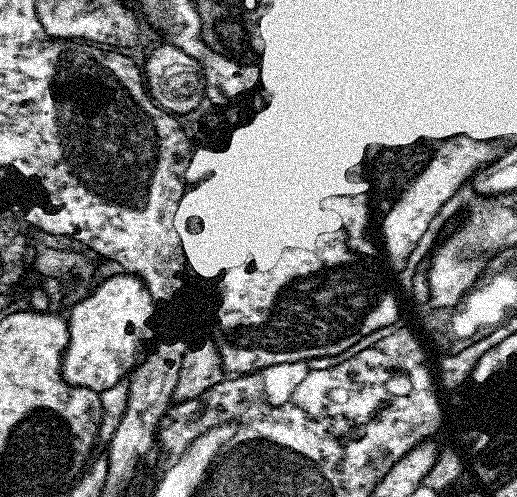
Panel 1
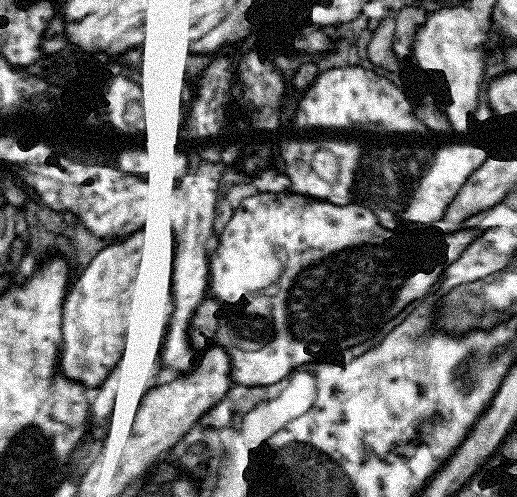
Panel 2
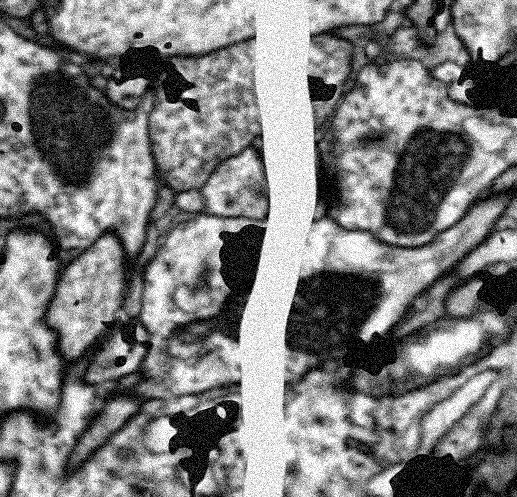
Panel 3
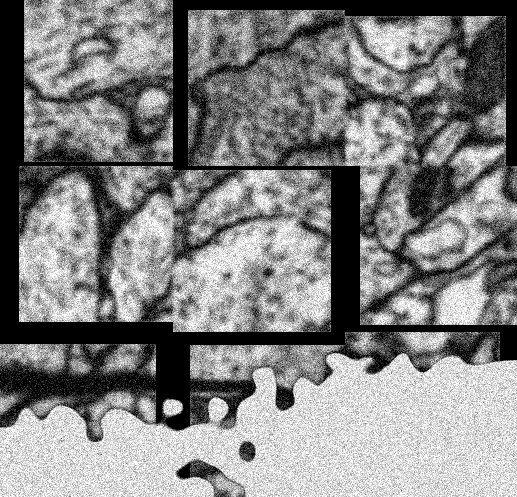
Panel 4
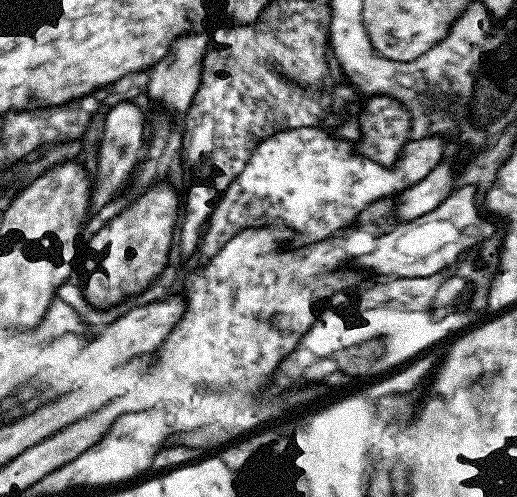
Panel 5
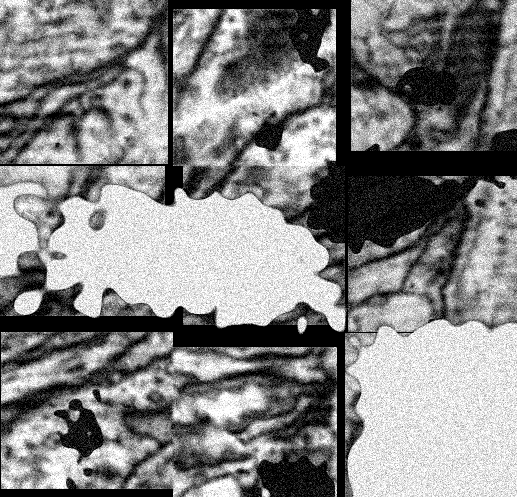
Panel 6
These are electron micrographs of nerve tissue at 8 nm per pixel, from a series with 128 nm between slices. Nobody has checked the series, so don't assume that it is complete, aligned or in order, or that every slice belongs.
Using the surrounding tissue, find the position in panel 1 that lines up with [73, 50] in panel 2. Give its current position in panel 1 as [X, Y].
[115, 20]

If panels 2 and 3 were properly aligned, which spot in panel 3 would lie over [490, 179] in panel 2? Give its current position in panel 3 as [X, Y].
[506, 187]

